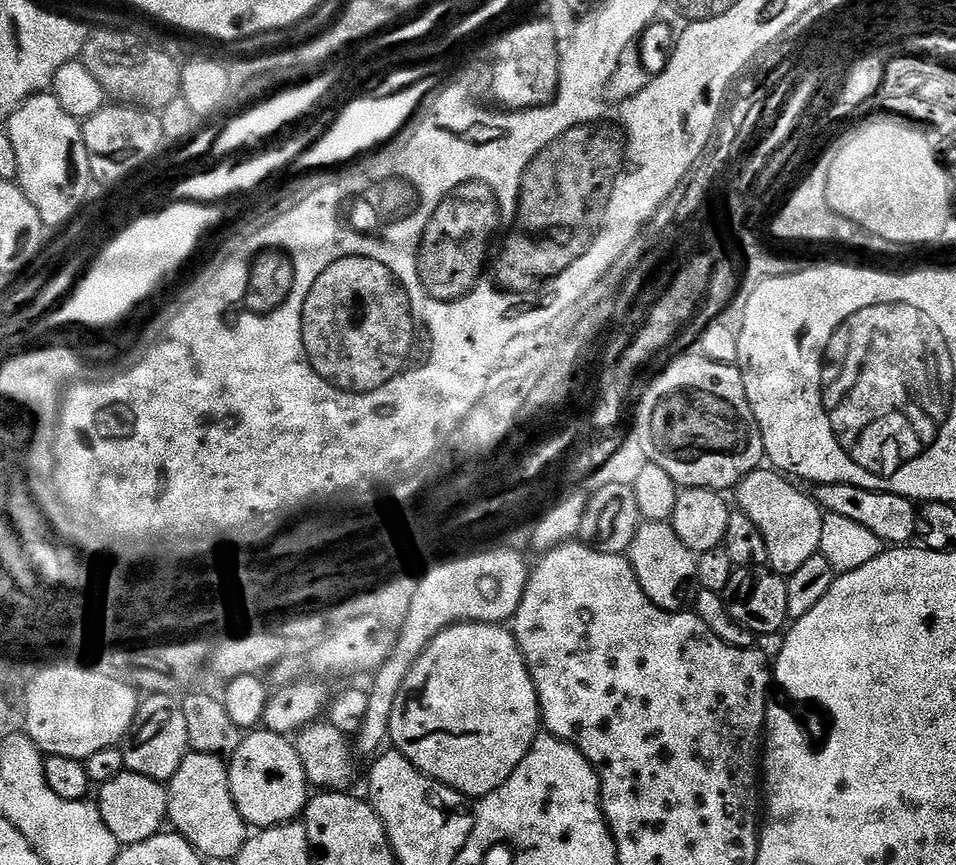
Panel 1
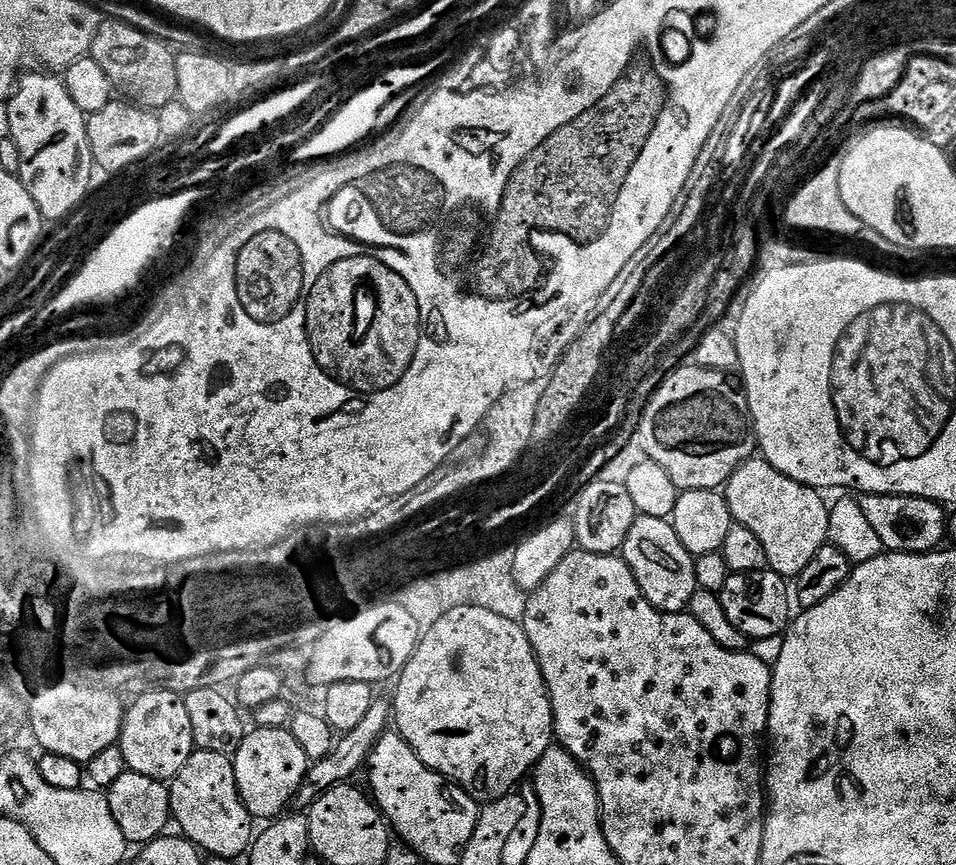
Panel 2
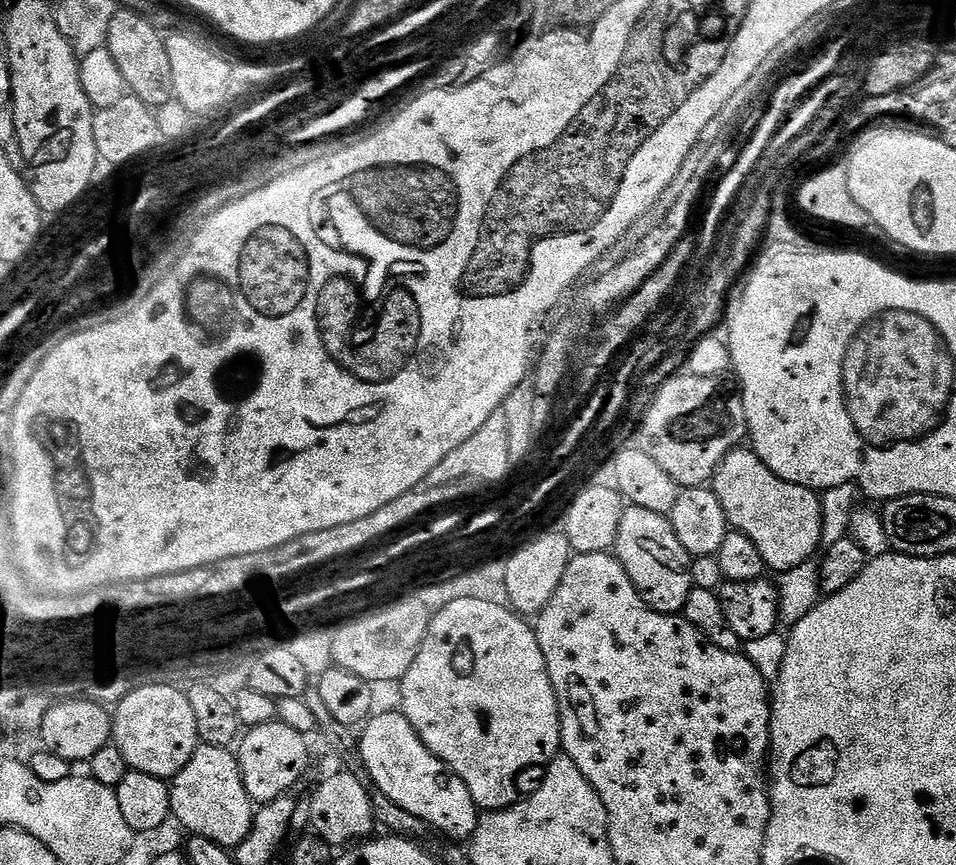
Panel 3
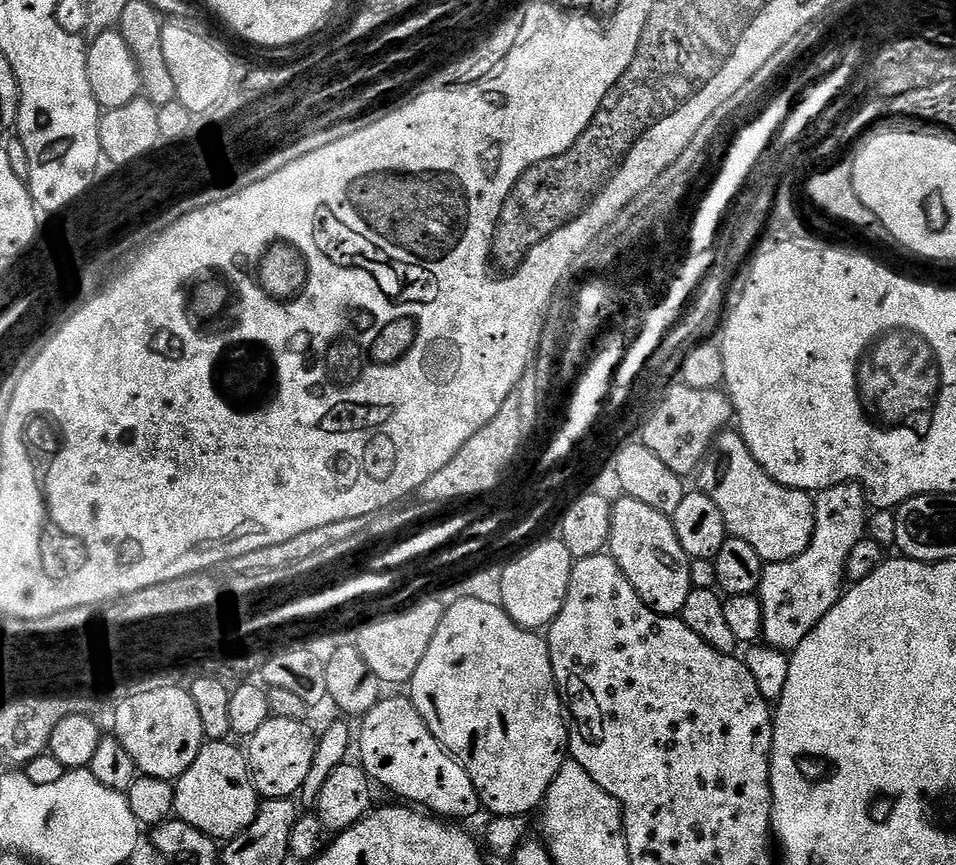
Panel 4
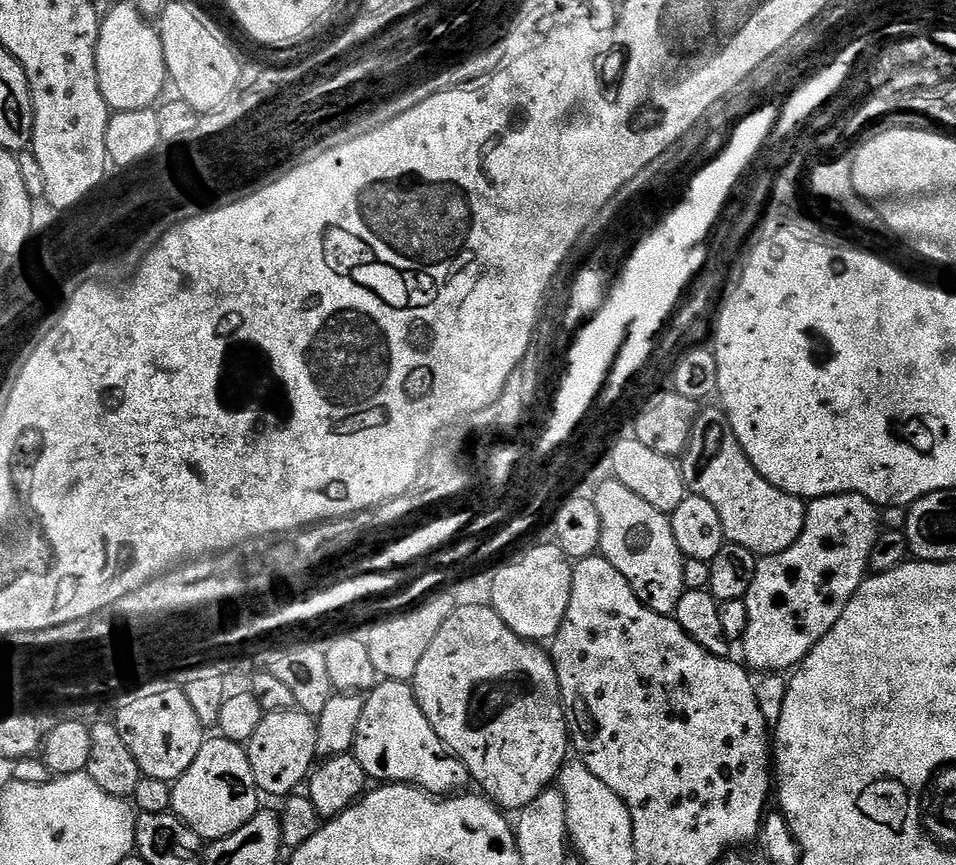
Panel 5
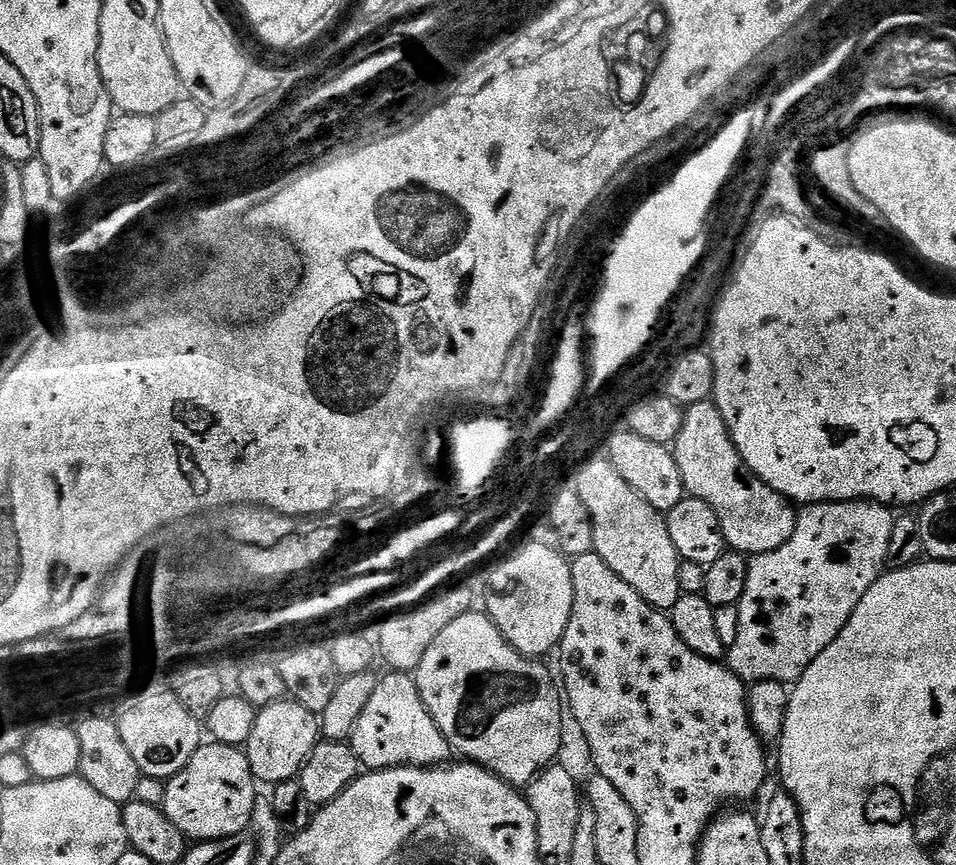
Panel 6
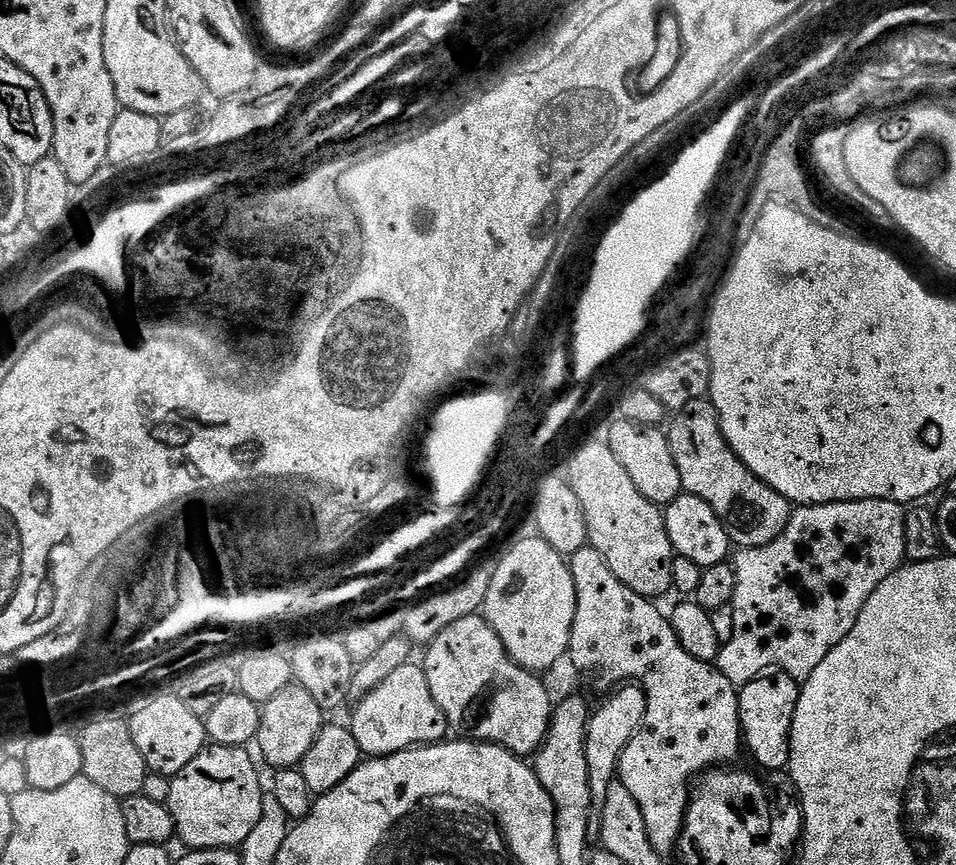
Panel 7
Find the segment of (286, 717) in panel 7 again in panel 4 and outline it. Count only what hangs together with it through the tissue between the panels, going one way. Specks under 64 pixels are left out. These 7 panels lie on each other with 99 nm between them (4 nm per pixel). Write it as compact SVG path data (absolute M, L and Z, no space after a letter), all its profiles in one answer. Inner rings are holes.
M272 716L247 741L252 784L264 800L286 800L295 797L302 788L313 765L318 739L317 733L312 733L308 726L303 720Z

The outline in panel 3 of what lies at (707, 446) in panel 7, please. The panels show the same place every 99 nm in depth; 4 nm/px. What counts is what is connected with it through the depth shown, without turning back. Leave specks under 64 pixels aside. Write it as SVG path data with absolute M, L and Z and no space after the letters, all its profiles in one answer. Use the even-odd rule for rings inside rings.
M741 446L726 454L716 467L710 487L718 502L722 502L729 525L746 534L746 538L758 546L765 569L772 571L773 568L776 574L783 574L809 563L817 555L824 539L820 496L811 488L778 478L778 474L774 474L751 447Z

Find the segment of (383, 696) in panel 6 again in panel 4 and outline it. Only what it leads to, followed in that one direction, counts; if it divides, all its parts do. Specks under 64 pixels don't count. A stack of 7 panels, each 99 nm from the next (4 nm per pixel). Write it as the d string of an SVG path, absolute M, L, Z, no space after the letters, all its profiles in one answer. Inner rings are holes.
M407 695L381 698L359 721L360 724L360 757L359 763L368 773L369 781L389 788L396 796L401 796L401 801L412 806L419 806L429 813L440 818L447 818L452 822L465 822L471 816L481 815L478 790L474 790L474 782L470 782L470 774L460 765L450 753L430 734L422 714L412 705Z

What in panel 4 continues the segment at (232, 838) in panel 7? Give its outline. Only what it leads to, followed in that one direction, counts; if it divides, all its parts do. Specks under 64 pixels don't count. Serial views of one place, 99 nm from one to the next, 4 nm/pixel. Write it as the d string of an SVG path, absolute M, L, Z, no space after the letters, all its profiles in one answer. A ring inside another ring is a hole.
M228 740L205 742L198 758L194 758L192 765L175 781L174 787L175 815L217 842L227 842L242 834L242 830L254 822L262 803L252 784L247 755L241 749L239 752Z

